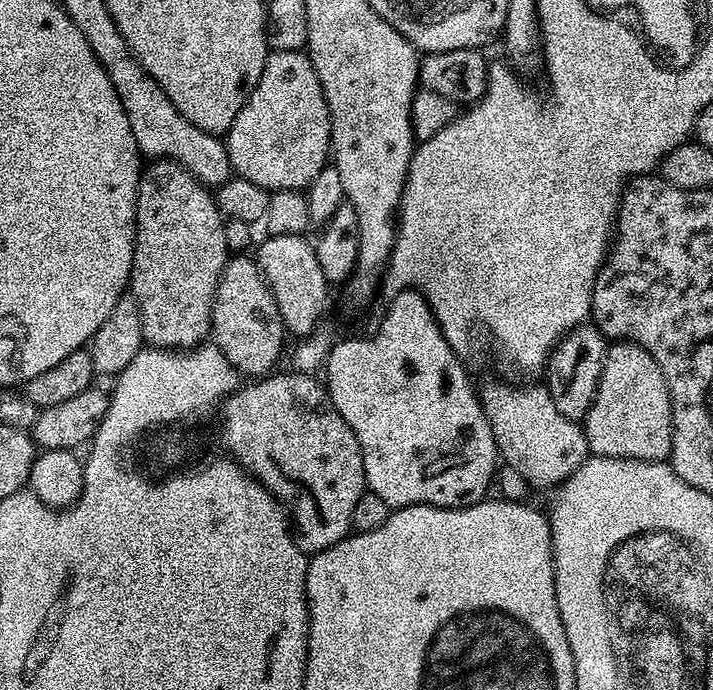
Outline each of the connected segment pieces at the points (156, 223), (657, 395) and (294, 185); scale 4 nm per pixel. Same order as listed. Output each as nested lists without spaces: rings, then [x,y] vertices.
[[[161,159],[149,164],[152,165],[141,171],[136,191],[136,245],[130,294],[140,307],[145,345],[187,350],[205,343],[212,331],[214,298],[220,275],[230,259],[224,233],[225,217],[218,210],[215,195],[198,183],[181,164]]]
[[[632,340],[607,345],[596,397],[582,421],[588,451],[606,458],[667,461],[672,455],[672,399],[654,358]]]
[[[272,50],[262,66],[262,78],[250,94],[250,98],[238,110],[238,118],[226,134],[228,157],[235,175],[254,182],[254,186],[267,188],[269,193],[278,190],[307,189],[308,185],[318,178],[318,174],[329,163],[332,150],[332,119],[328,113],[328,103],[322,94],[318,74],[312,60],[304,50]]]

